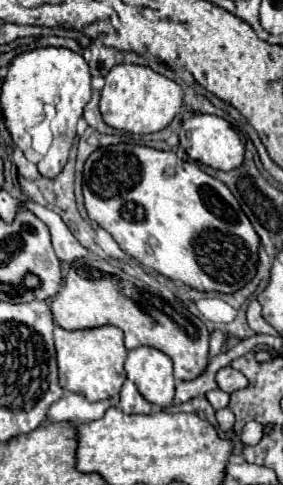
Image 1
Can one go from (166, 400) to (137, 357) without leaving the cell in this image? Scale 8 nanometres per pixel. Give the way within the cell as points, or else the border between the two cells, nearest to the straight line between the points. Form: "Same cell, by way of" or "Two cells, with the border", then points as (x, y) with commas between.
Same cell, by way of (163, 398), (141, 373)

